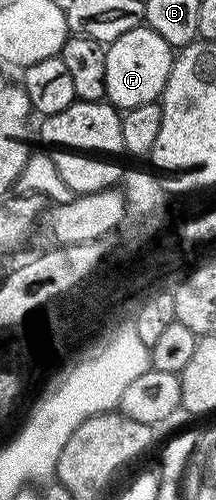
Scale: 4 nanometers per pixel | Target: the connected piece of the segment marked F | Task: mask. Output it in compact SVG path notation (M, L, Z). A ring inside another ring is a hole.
M147 27L131 29L126 35L118 35L107 46L106 91L104 96L110 105L123 111L142 107L142 103L159 102L161 93L170 78L174 50L154 30Z

